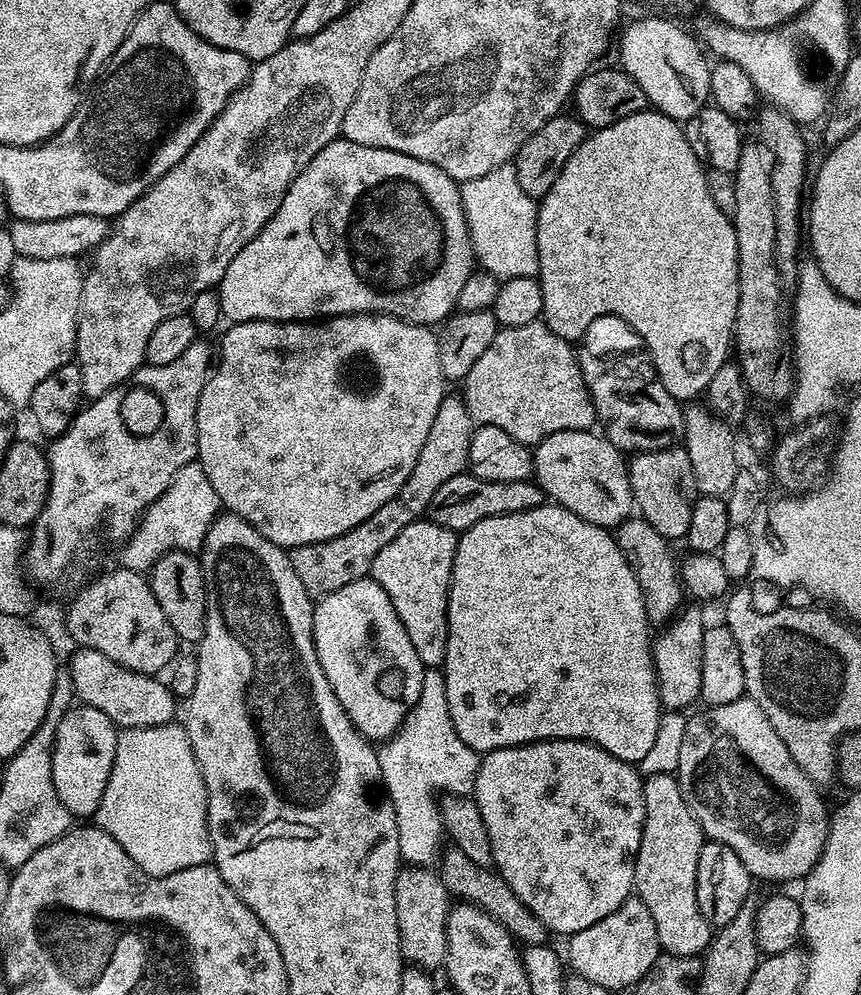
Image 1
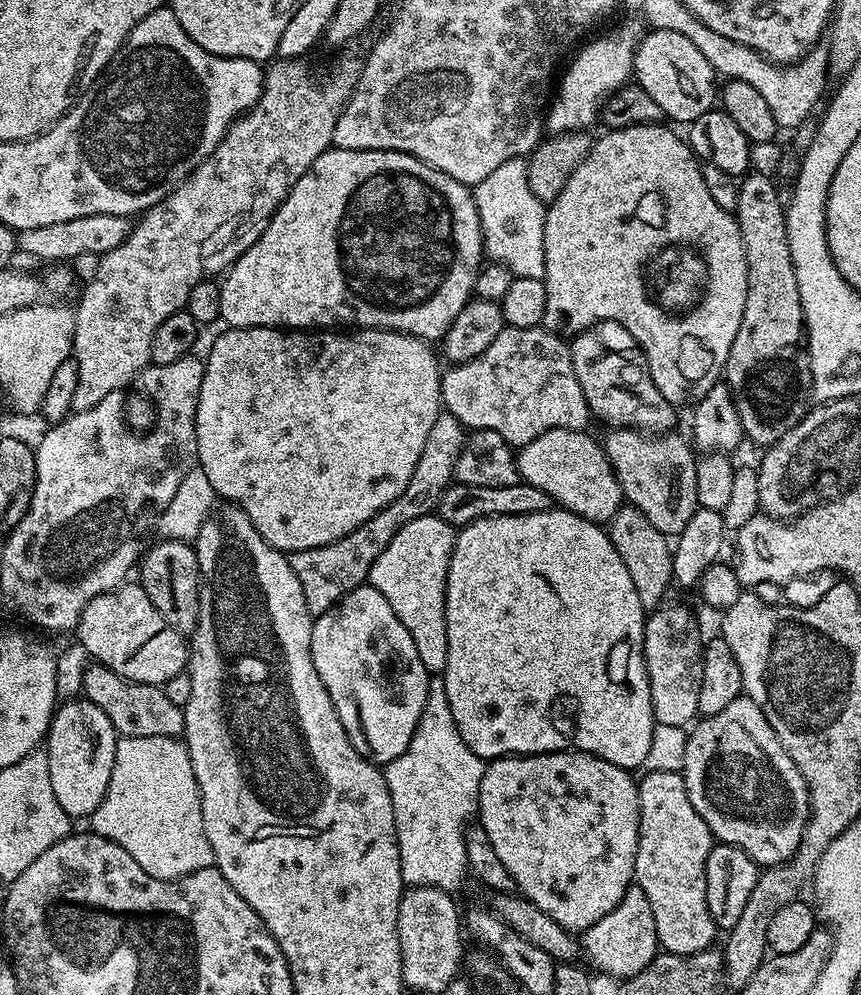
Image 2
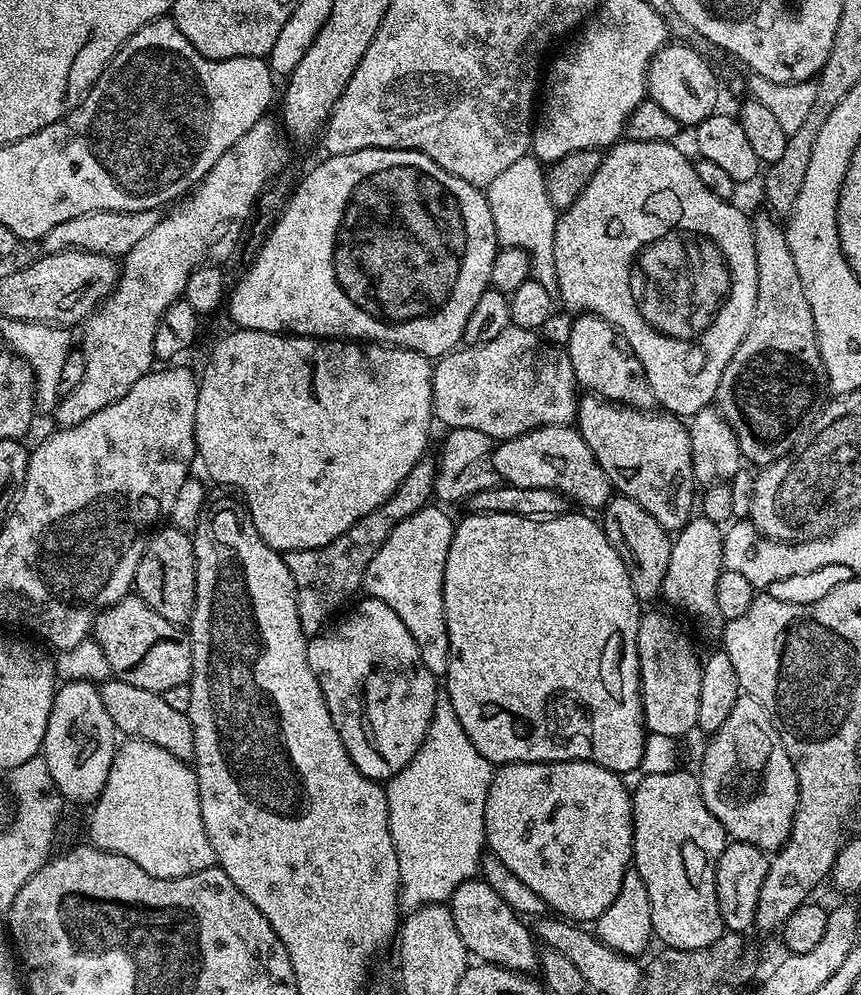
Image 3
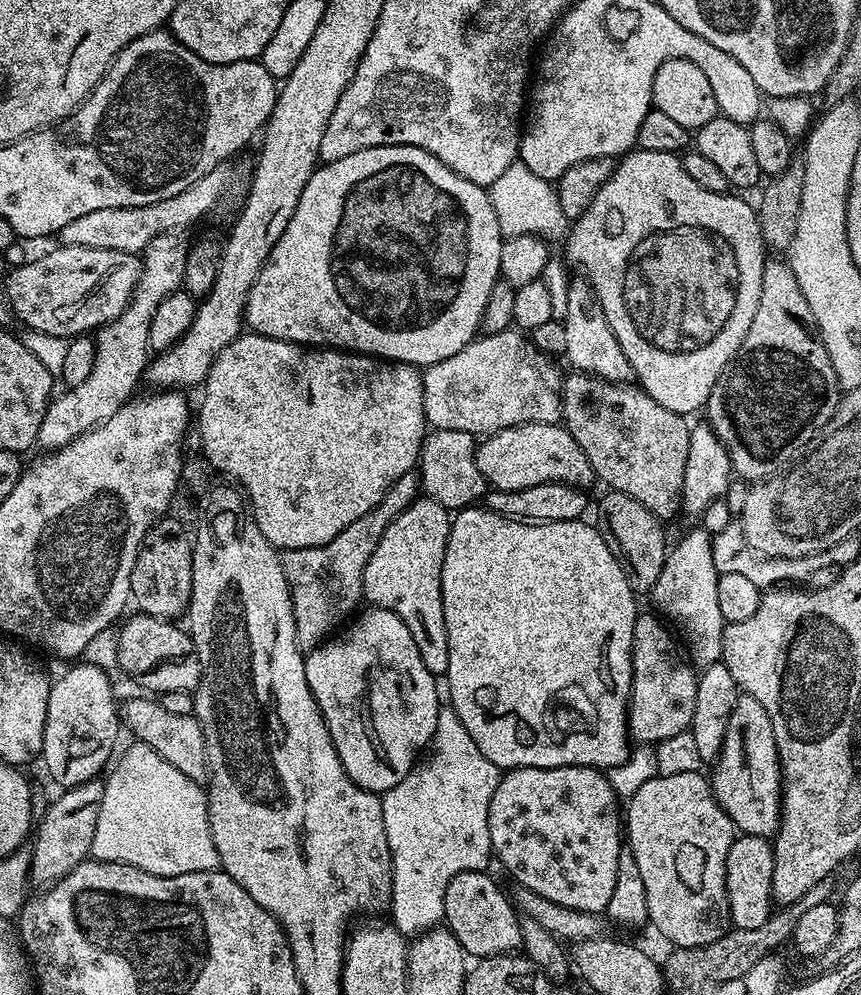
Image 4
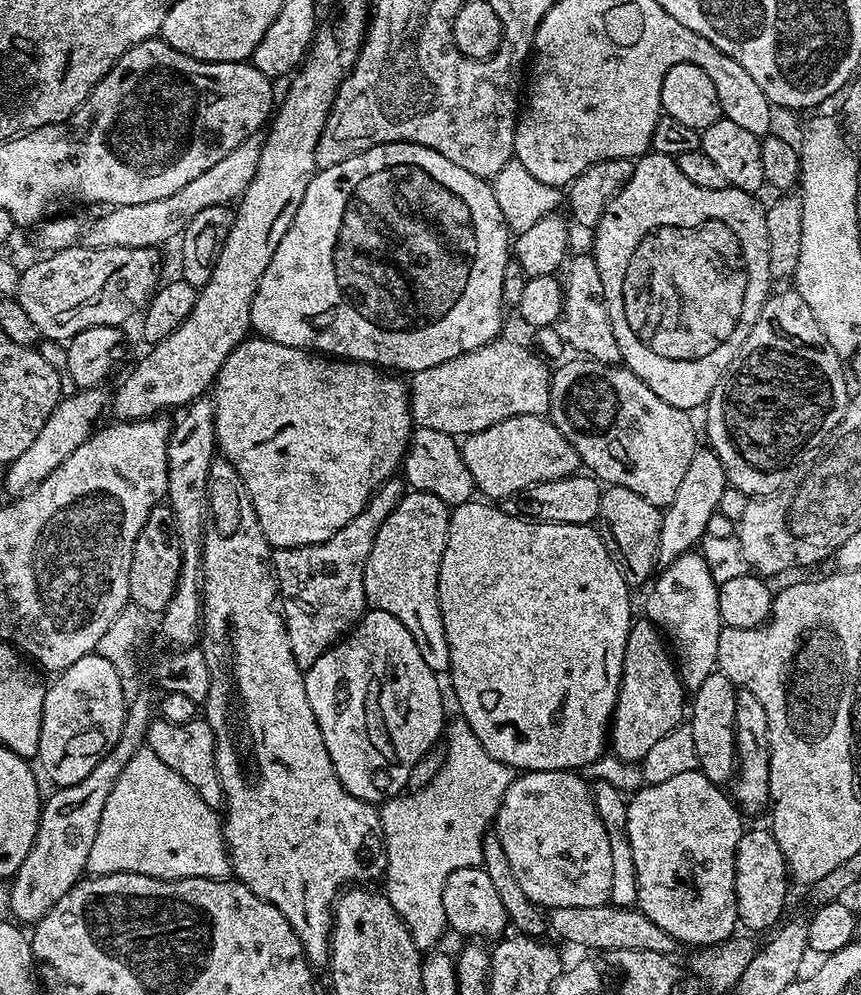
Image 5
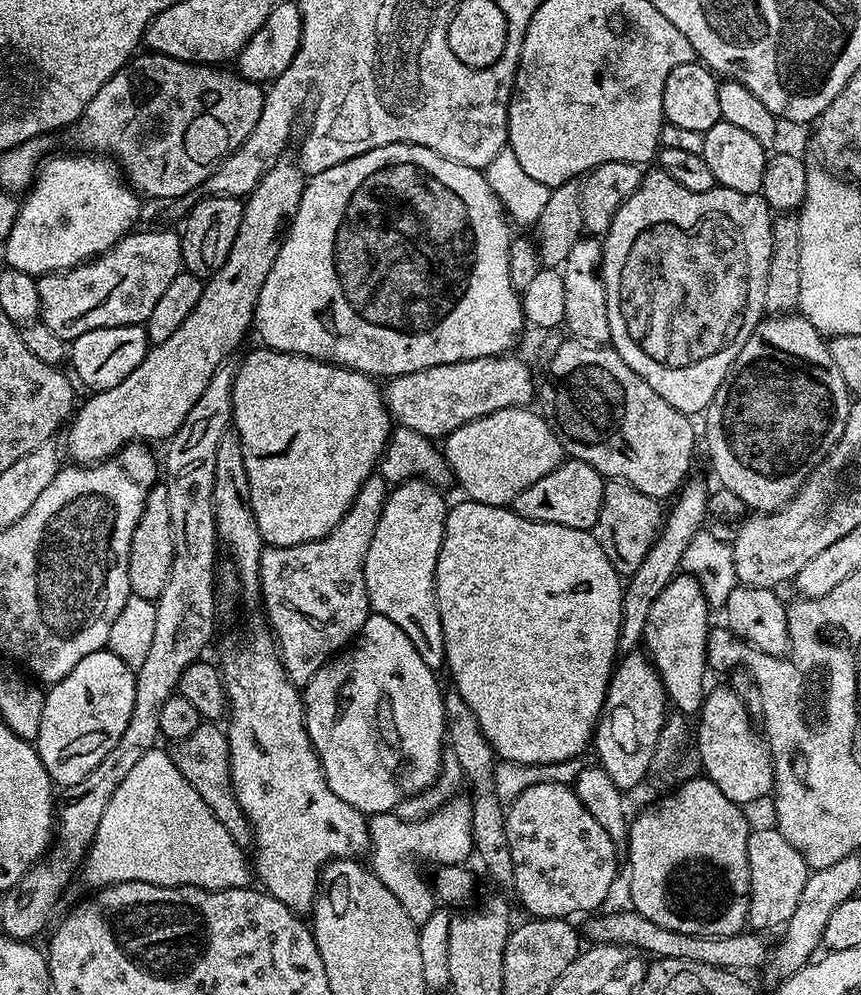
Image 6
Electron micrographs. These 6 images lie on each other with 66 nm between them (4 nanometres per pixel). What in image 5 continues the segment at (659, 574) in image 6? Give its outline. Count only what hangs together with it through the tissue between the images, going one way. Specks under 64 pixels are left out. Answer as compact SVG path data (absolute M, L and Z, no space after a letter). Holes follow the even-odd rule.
M702 448L694 453L678 490L674 493L674 500L662 512L662 526L658 538L657 565L663 566L674 562L679 556L693 551L704 539L708 531L710 518L717 515L720 499L724 496L724 488L729 487L722 462L711 449Z

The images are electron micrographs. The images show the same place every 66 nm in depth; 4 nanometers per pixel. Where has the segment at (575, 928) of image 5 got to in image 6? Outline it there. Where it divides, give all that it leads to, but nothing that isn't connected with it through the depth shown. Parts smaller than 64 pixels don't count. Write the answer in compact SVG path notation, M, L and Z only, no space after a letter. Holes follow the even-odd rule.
M635 910L628 912L604 912L592 914L582 924L582 932L589 941L598 944L624 944L628 948L641 950L656 958L682 958L690 962L702 962L706 966L744 970L740 968L756 968L765 963L770 956L769 945L764 945L765 937L752 930L736 932L733 936L695 936L682 934L678 930L666 930L666 926L658 926L658 922L650 922L642 913Z

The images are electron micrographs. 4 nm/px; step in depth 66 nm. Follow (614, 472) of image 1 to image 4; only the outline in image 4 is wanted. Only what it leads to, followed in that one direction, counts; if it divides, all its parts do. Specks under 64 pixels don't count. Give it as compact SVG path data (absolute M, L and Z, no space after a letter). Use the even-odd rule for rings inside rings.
M559 423L554 424L519 424L513 428L504 428L493 432L491 436L481 439L476 450L478 470L482 470L485 480L497 492L513 492L526 490L539 484L571 484L581 483L580 479L589 471L588 460L584 451L574 442L567 428Z

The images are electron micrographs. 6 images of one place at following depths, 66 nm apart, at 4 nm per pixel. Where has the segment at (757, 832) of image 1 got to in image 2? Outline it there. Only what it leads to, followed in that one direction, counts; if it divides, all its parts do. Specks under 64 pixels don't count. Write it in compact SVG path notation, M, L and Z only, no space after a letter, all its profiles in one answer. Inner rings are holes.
M740 695L738 699L730 702L726 709L720 710L718 714L701 717L691 727L691 730L687 733L685 762L680 773L686 782L687 793L690 797L690 802L694 805L694 810L697 810L698 814L702 816L702 820L706 822L706 826L709 826L713 837L719 843L738 846L746 851L746 854L750 855L750 858L762 868L784 863L800 848L801 836L804 833L806 822L809 818L808 787L806 786L805 779L802 778L801 771L794 765L794 760L786 754L786 750L778 740L776 733L774 733L773 727L766 720L766 716L762 714L761 707L753 699L750 699L749 696Z

